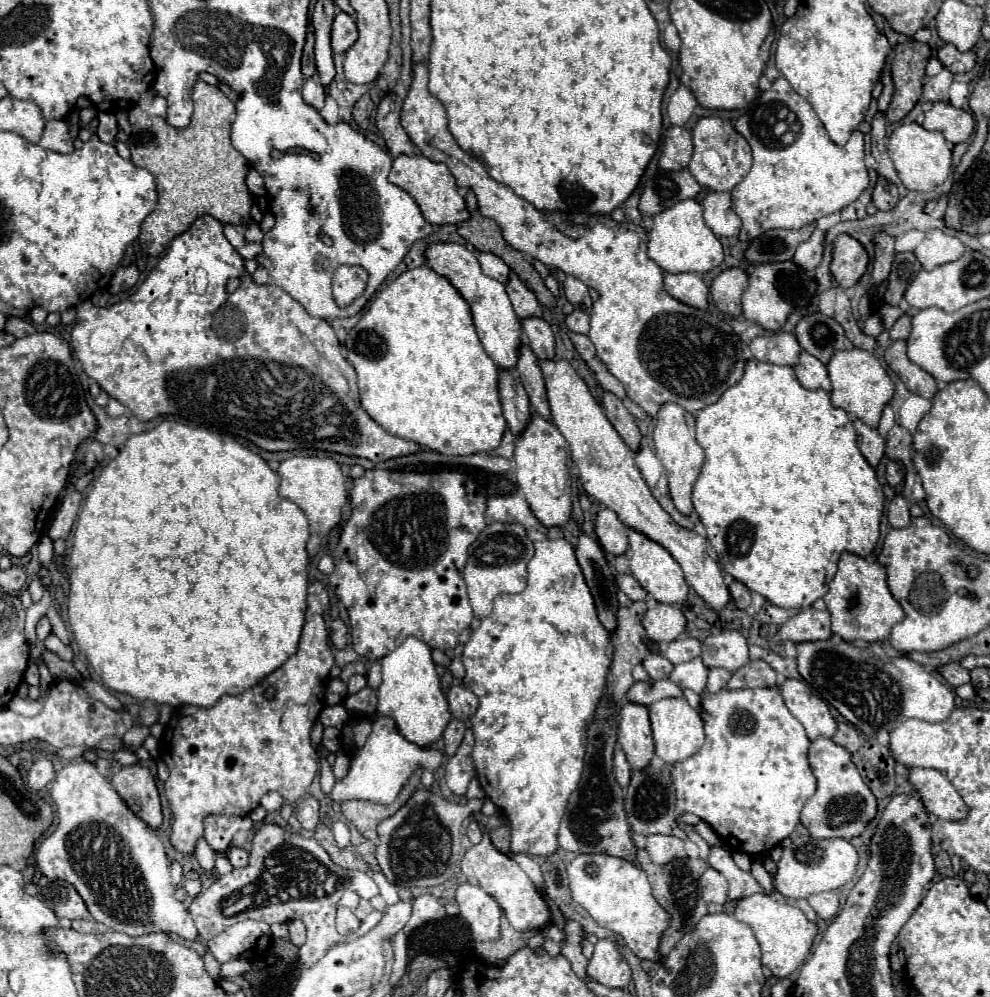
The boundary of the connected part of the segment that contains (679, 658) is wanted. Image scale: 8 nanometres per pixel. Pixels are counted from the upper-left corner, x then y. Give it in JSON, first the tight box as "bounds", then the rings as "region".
{"bounds":[664,636,700,664],"region":[[[680,636],[664,646],[664,658],[668,658],[672,664],[682,664],[688,662],[696,656],[700,656],[700,642],[696,638]]]}

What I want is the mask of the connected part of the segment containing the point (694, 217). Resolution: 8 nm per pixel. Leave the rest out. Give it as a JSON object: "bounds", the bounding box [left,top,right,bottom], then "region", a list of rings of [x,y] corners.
{"bounds":[648,200,724,272],"region":[[[682,200],[654,216],[654,226],[648,232],[648,256],[664,272],[708,272],[724,260],[722,244],[704,224],[702,206],[696,200]]]}

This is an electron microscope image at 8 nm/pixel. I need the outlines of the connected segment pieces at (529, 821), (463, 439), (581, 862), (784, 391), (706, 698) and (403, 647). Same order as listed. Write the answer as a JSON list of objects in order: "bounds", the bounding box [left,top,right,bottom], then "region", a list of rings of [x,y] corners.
[{"bounds":[462,540,610,856],"region":[[[538,540],[534,542],[534,556],[528,562],[528,584],[520,594],[500,594],[494,598],[494,610],[490,616],[486,616],[480,626],[470,634],[470,640],[464,644],[464,652],[462,652],[462,662],[466,668],[466,678],[464,678],[464,686],[470,688],[478,698],[480,698],[480,706],[476,710],[476,714],[472,716],[472,732],[476,738],[474,750],[472,750],[472,760],[476,766],[476,776],[478,782],[482,786],[482,790],[486,792],[486,796],[506,814],[506,818],[510,820],[510,828],[512,828],[512,852],[514,854],[530,854],[530,856],[552,856],[558,850],[558,842],[556,842],[556,834],[558,834],[558,826],[560,826],[560,818],[564,816],[566,804],[570,794],[576,790],[576,786],[580,784],[580,772],[582,772],[582,764],[584,764],[584,754],[586,754],[586,720],[592,720],[596,704],[604,692],[606,686],[606,678],[610,672],[610,640],[608,640],[608,632],[604,630],[604,626],[598,622],[596,610],[594,610],[594,600],[592,594],[584,582],[582,570],[576,562],[574,556],[574,548],[566,542],[566,540]]]},{"bounds":[344,266,506,456],"region":[[[420,266],[420,268],[412,268],[402,272],[396,280],[392,280],[390,284],[386,284],[366,306],[360,322],[348,332],[346,342],[344,342],[344,356],[346,360],[354,366],[356,374],[358,374],[358,390],[360,390],[360,406],[366,410],[366,414],[378,422],[386,432],[412,440],[428,450],[446,454],[446,456],[458,456],[458,454],[476,454],[476,452],[490,452],[500,444],[500,438],[504,434],[506,428],[506,420],[502,416],[502,408],[500,408],[500,398],[498,398],[498,366],[494,364],[494,360],[484,352],[476,330],[474,330],[474,322],[472,322],[472,314],[468,304],[462,300],[462,296],[458,294],[458,290],[442,276],[438,276],[434,270],[430,270],[428,266]]]},{"bounds":[568,854,670,962],"region":[[[578,854],[568,864],[572,900],[580,904],[600,926],[620,934],[628,948],[640,958],[658,962],[658,940],[670,924],[670,914],[654,900],[646,872],[628,860],[604,854]]]},{"bounds":[692,358,884,608],"region":[[[750,358],[746,362],[742,380],[730,386],[716,404],[706,406],[696,414],[696,440],[704,448],[706,460],[692,490],[692,504],[696,514],[700,516],[700,522],[706,528],[706,538],[712,544],[722,570],[732,574],[736,580],[744,582],[752,592],[762,594],[770,604],[782,606],[782,608],[812,606],[818,598],[822,598],[828,592],[828,584],[836,574],[836,562],[840,558],[840,552],[850,550],[852,554],[868,556],[874,550],[880,536],[880,522],[882,510],[884,510],[884,494],[882,494],[882,486],[878,484],[876,472],[858,450],[856,430],[847,412],[832,406],[828,392],[802,388],[790,366],[776,366],[776,364]]]},{"bounds":[672,688,816,854],"region":[[[722,688],[716,694],[700,694],[700,718],[704,720],[706,740],[700,752],[672,764],[672,784],[676,788],[676,816],[692,812],[706,820],[714,832],[730,844],[732,850],[746,854],[762,854],[784,840],[800,822],[798,814],[804,802],[816,790],[816,778],[812,776],[806,752],[810,740],[804,726],[790,714],[780,692],[776,688],[756,690],[728,690]]]},{"bounds":[370,638,452,746],"region":[[[406,638],[394,652],[380,660],[382,664],[382,684],[378,688],[378,706],[370,716],[388,716],[398,724],[400,734],[416,746],[430,746],[442,738],[444,728],[452,720],[448,712],[446,696],[440,690],[440,680],[430,656],[430,646],[418,638]]]}]

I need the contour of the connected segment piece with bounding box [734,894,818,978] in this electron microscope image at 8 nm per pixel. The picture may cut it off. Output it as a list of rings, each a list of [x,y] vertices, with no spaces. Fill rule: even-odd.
[[[752,894],[748,898],[742,898],[734,910],[734,918],[752,928],[762,948],[762,964],[768,966],[776,978],[786,978],[804,962],[818,932],[816,924],[808,922],[798,906],[780,904],[768,894]]]

